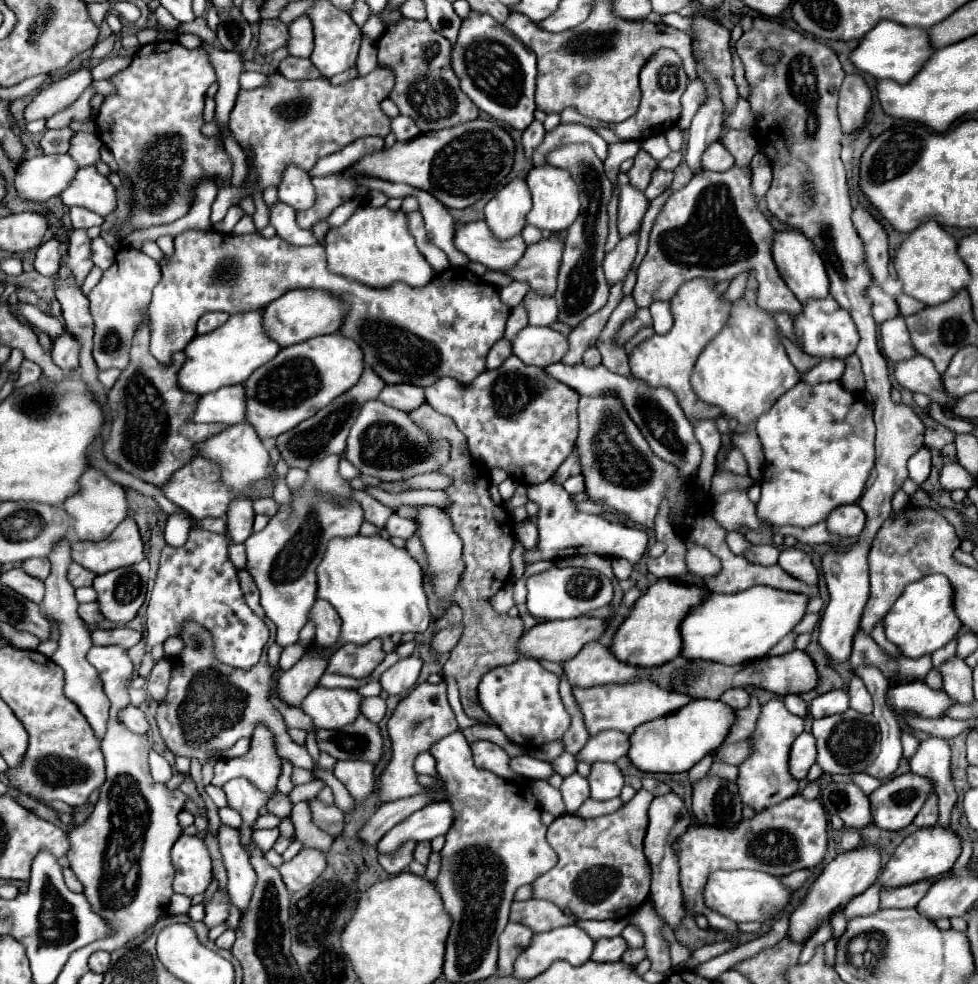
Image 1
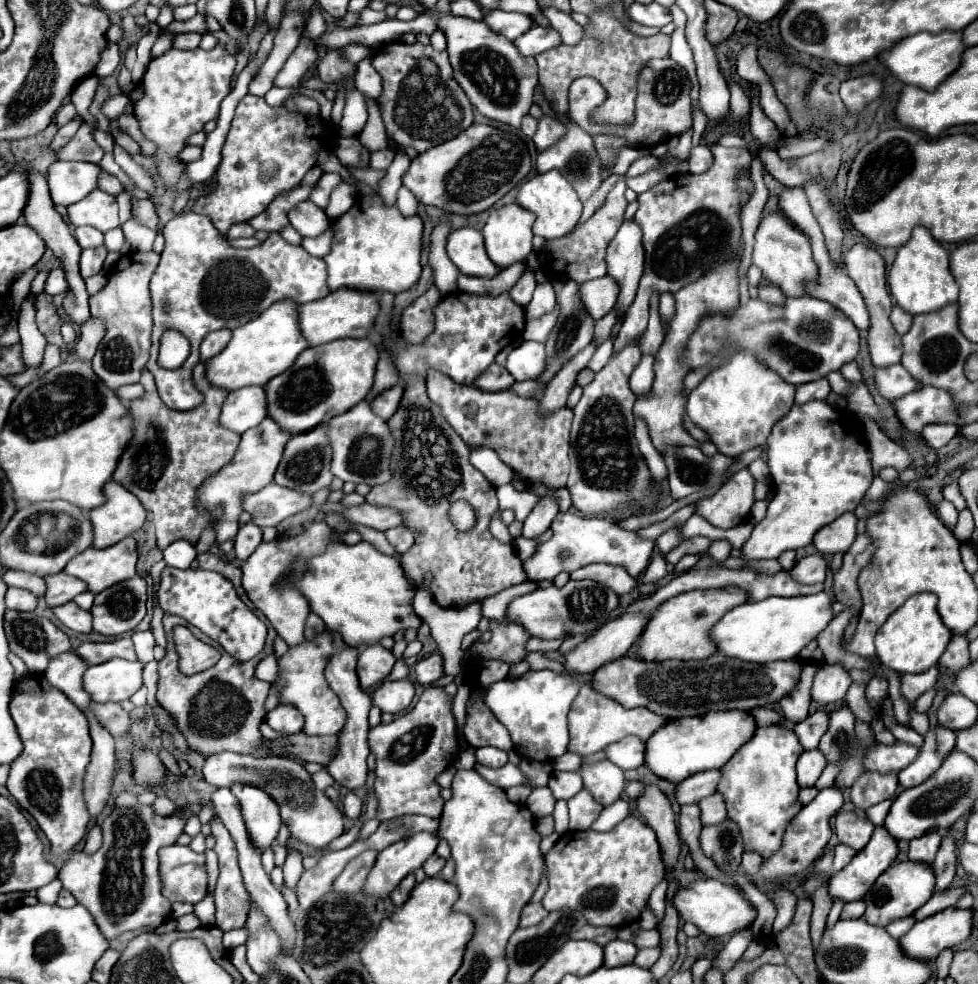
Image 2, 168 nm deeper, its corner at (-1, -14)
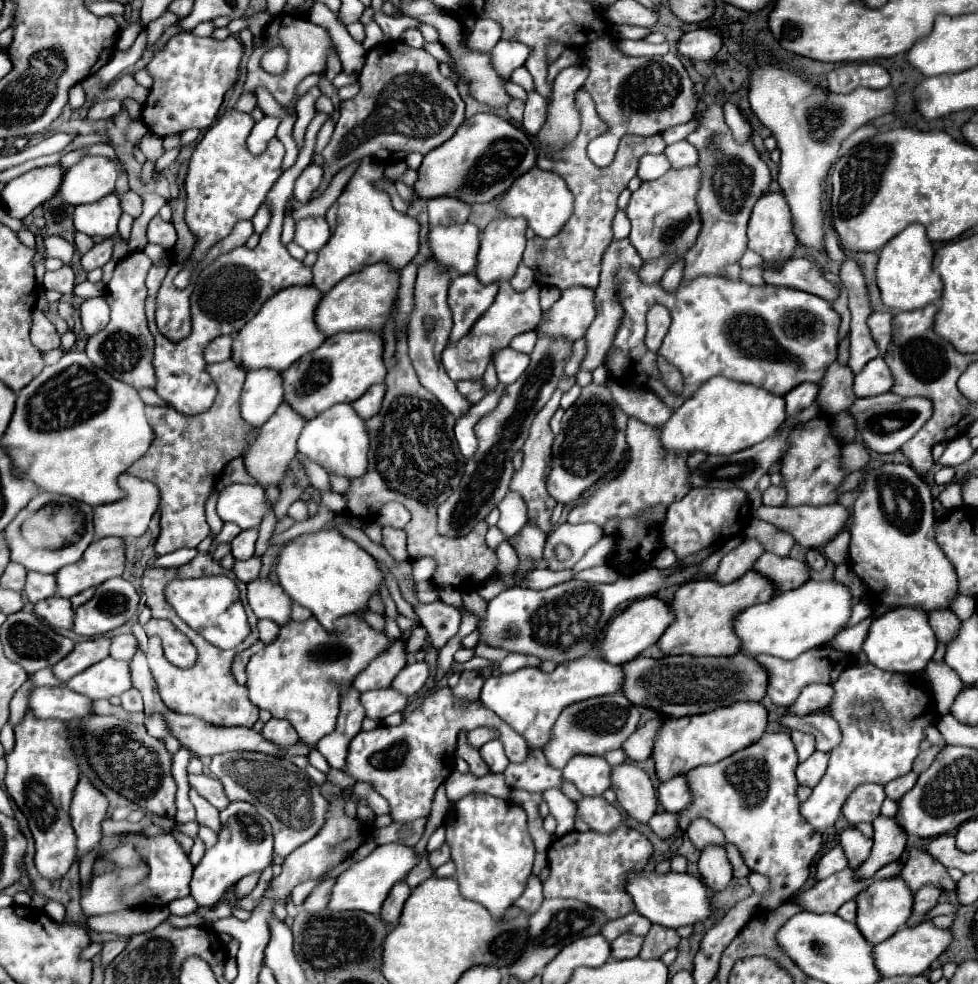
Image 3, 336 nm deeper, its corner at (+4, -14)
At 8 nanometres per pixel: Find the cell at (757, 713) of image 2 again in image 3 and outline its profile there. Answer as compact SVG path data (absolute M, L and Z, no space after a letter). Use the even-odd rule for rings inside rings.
M813 712L809 716L781 716L779 718L781 726L787 726L789 730L803 730L807 734L813 734L817 740L817 750L821 752L831 752L839 742L841 742L841 732L837 722L827 714Z

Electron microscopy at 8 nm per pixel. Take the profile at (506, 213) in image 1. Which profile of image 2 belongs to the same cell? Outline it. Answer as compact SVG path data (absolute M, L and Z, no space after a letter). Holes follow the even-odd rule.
M506 204L494 210L482 228L490 260L502 268L526 260L532 252L534 214L518 204Z

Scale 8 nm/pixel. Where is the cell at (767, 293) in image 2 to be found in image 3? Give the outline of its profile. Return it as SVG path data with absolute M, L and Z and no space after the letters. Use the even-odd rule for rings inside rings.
M755 266L755 268L741 268L741 280L745 280L747 284L753 284L753 286L765 284L761 274L763 274L763 268L761 268L761 266Z

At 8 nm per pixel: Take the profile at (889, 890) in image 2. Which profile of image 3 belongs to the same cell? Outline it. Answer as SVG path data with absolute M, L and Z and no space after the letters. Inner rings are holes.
M901 878L873 882L869 888L859 892L855 900L857 900L855 924L857 924L859 932L865 936L865 940L871 944L879 944L879 942L891 938L891 934L895 934L899 928L903 928L907 918L911 916L911 908L913 908L913 894Z

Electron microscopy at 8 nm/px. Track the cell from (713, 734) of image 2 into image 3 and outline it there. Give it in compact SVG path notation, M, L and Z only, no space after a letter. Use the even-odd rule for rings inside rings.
M735 702L725 710L713 710L709 714L695 714L689 718L667 718L653 748L653 760L657 778L667 782L685 774L701 764L715 764L737 750L757 742L767 728L767 710L761 702Z

